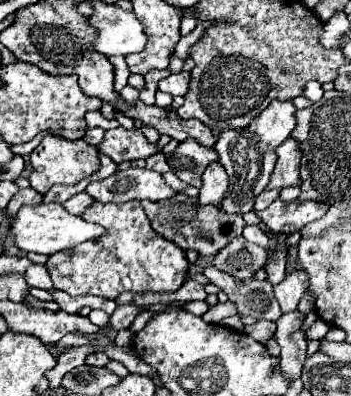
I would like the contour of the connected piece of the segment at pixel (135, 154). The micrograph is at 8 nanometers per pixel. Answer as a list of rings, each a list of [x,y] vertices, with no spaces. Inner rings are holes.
[[[124,127],[106,131],[98,149],[102,155],[108,155],[114,163],[132,161],[132,159],[146,159],[146,157],[158,153],[158,145],[150,143],[142,135],[142,131],[128,131]]]

